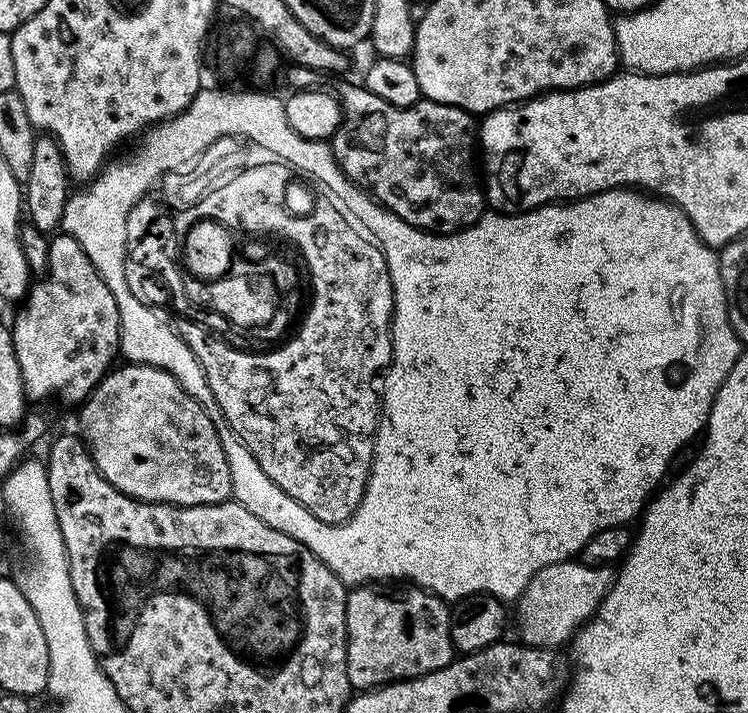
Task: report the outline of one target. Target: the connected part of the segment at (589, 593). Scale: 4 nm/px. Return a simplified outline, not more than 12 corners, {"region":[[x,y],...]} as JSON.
{"region":[[611,567],[538,570],[515,605],[519,643],[567,645],[598,610]]}

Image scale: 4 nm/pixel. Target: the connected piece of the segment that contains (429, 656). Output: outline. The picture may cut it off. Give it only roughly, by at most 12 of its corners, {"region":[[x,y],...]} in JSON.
{"region":[[356,586],[348,681],[371,690],[454,659],[449,605]]}

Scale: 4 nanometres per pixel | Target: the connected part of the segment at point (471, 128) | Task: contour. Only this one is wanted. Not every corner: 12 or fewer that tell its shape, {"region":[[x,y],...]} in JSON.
{"region":[[345,86],[333,158],[424,232],[485,215],[478,124]]}

